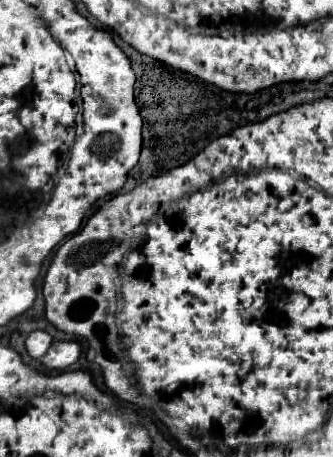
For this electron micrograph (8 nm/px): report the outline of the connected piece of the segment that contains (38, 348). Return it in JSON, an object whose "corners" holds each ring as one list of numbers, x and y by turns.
{"corners":[[31,332,27,336,27,340,25,340,27,354,37,360,37,358,41,358,47,352,47,348,51,346,51,342,53,342,53,338,47,332]]}

